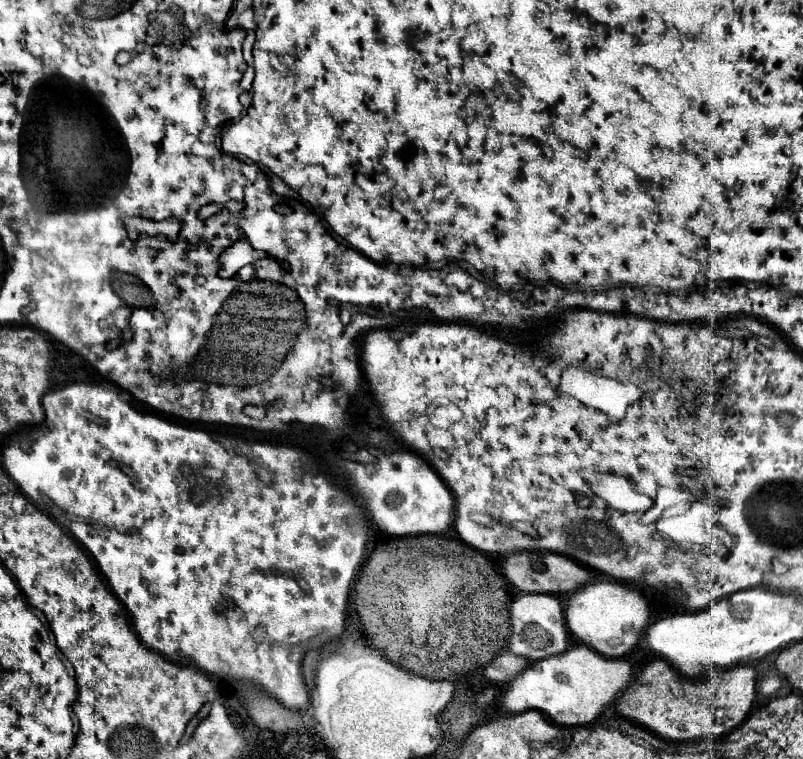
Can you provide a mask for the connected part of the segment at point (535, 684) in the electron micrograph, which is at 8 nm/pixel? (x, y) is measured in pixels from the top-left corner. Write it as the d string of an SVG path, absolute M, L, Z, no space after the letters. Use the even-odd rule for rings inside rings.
M580 644L560 656L550 656L532 662L532 666L528 666L520 676L516 676L516 680L506 690L504 708L514 714L526 710L540 710L546 712L546 716L560 726L582 726L590 724L610 704L614 704L614 700L630 684L630 680L630 660L608 660L586 644Z

